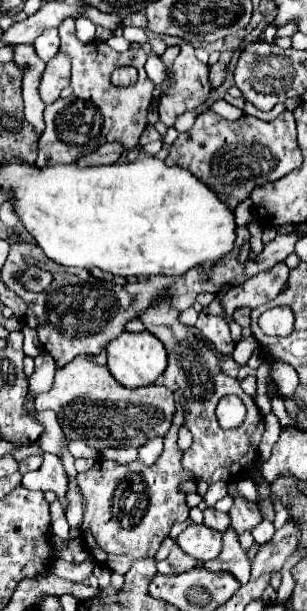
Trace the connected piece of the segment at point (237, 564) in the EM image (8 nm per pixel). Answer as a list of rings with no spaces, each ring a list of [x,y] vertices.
[[[228,527],[224,533],[222,555],[216,561],[206,561],[204,567],[212,569],[212,571],[220,571],[220,569],[230,571],[236,579],[240,579],[242,585],[248,583],[250,561],[246,557],[246,551],[242,551],[242,547],[238,543],[238,533],[234,531],[234,527]]]

